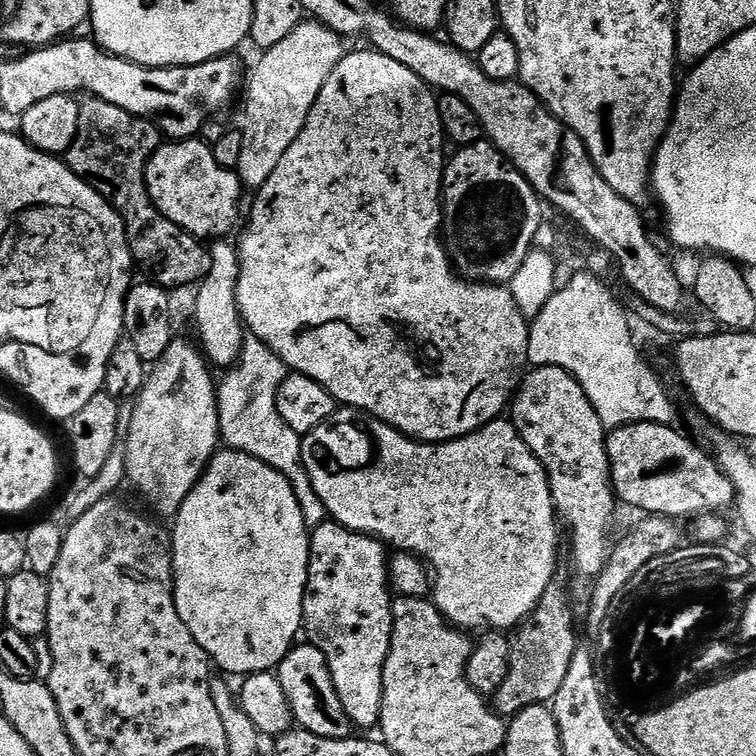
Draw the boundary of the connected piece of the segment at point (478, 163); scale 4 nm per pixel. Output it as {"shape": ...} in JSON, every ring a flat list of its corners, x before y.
{"shape":[[466,144,457,152,460,153,453,160,451,157,447,161,444,170,442,236,446,241,448,255,467,279,507,285,534,249,535,234,545,219,544,212,540,209,542,200,532,189,532,183,497,150,495,144]]}

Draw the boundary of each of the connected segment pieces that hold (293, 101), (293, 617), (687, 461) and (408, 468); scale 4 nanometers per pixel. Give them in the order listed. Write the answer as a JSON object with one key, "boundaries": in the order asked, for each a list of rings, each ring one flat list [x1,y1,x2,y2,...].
{"boundaries":[[[308,18,290,30,278,46,261,55,264,57,257,62,246,82,248,101,244,104,242,158,235,169,245,189,259,190,266,178,278,170,278,162,282,162,286,150,294,146,294,138,302,134,302,126,306,126,306,118,314,102,318,102,326,78,334,74,334,66,338,66,346,55,344,44,334,30,315,18]],[[231,450,217,451,208,464,203,476,194,486,194,490,184,499,180,513,174,517,171,525,172,533,172,578,176,586,176,605,182,622,186,622,186,630,194,634,194,642,206,650,213,665,220,668,229,677,247,678,256,672,271,672,279,669,286,654,297,643,304,622,304,590,308,586,308,559,310,558,310,529,306,518,302,516,302,506,296,497,294,486,278,470,266,466,258,458,242,452]],[[634,423,615,428,607,435,607,454,617,499,647,515,673,518,692,518,730,508,735,503,736,487,709,451,702,450,675,428,667,424]],[[347,406,337,407,336,412,330,418,326,418,326,422,322,422,322,426,318,426,318,430,310,430,310,434,306,434,300,441,302,446,302,462,306,474,310,478,310,482,314,486,314,490,318,494,318,498,322,498,322,502,326,506,329,517,341,524,344,528,348,528,352,532,360,532,364,536,375,536,377,540,383,540,385,545,391,546,393,549,401,552,415,552,417,556,423,558,430,565,431,571,434,573,434,603,448,623,461,629,480,628,479,630,512,630,521,622,528,619,529,614,536,609,538,602,546,594,546,590,552,587,556,576,556,551,560,548,560,536,556,533,556,520,558,524,558,509,556,503,552,500,552,487,548,481,548,471,540,464,540,459,530,450,530,446,526,446,526,442,518,434,518,430,512,425,511,419,497,418,490,421,486,426,482,426,477,432,466,434,457,440,447,440,441,444,425,444,423,440,413,440,412,437,405,432,398,431,394,426,390,426,384,420,379,420,377,416,371,416,369,412,363,412,361,408,349,408]]]}

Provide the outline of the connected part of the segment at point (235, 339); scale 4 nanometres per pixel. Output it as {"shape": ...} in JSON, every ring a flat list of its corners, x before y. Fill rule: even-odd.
{"shape":[[220,238,211,245,212,265,210,266,210,274,206,274,206,278,200,281,195,289,195,292,197,291,196,328,200,334,198,342,205,357,217,369,220,367,220,370,227,370,235,364,238,357,242,354,242,346,246,339,246,323,243,316,240,315,241,254,235,243,227,244,228,242,227,239]]}

